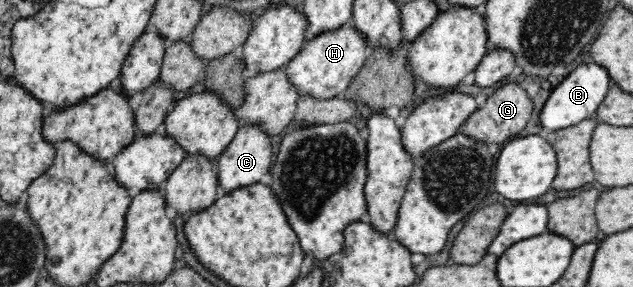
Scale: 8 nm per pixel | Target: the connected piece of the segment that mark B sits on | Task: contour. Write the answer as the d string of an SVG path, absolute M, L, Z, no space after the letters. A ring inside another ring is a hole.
M594 61L579 64L550 93L540 116L542 126L554 131L577 125L579 122L595 117L595 112L602 104L606 94L608 94L612 83L613 80L604 66L600 66Z

